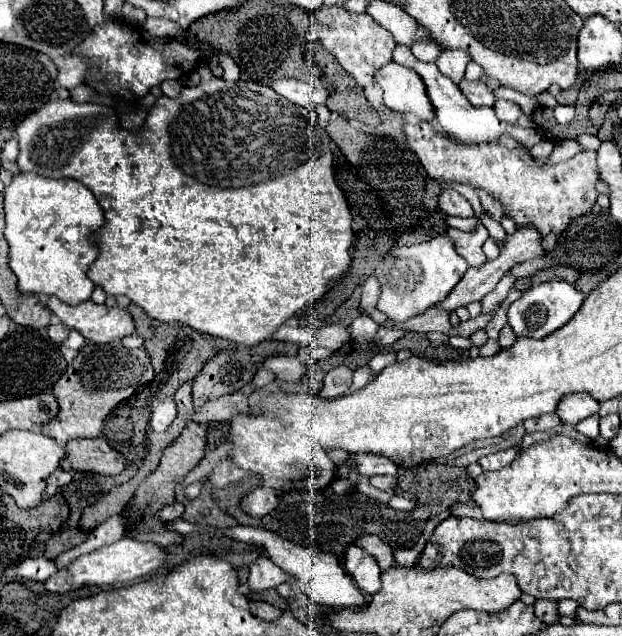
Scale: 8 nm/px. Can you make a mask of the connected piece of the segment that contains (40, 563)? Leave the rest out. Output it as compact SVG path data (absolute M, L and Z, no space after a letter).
M45 556L39 558L27 558L17 566L17 576L19 578L27 578L27 580L37 580L37 582L45 582L49 576L53 576L57 572L57 564L55 560L49 560Z

